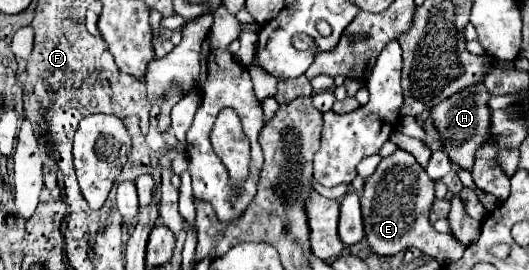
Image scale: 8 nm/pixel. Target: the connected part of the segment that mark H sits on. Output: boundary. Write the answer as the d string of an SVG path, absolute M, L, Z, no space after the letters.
M472 84L458 94L450 96L448 100L440 102L436 108L432 108L432 118L436 128L440 130L444 138L444 150L450 156L450 160L466 170L472 170L474 164L474 152L482 146L486 140L486 132L490 126L490 110L488 110L488 90L482 84Z

